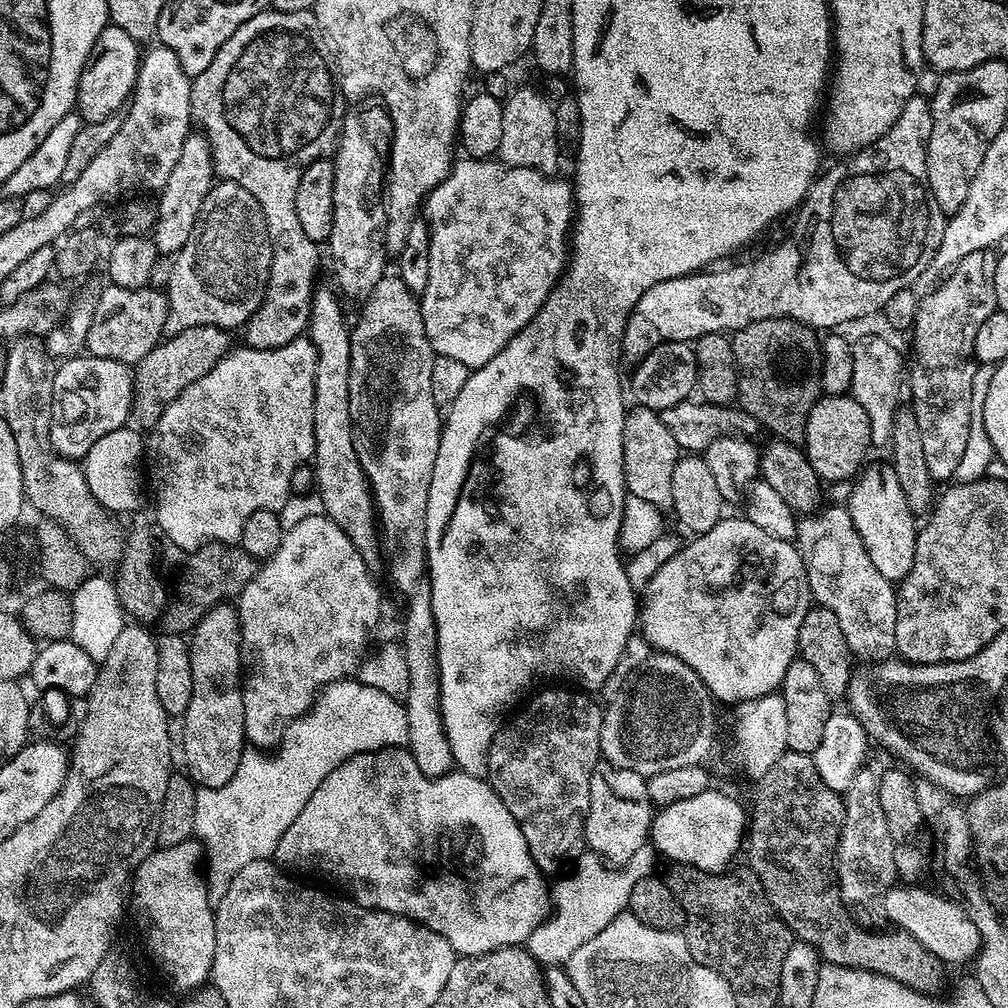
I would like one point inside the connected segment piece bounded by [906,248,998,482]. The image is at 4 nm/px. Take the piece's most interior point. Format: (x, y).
(947, 320)

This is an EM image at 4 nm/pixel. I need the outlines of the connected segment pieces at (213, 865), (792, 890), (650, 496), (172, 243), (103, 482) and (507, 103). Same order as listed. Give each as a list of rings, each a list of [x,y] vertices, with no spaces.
[[[357,678],[330,682],[325,688],[321,688],[316,693],[316,701],[312,707],[284,725],[280,743],[275,745],[271,754],[260,750],[245,751],[244,757],[238,762],[238,770],[234,770],[234,778],[230,778],[226,786],[197,787],[194,836],[204,847],[208,899],[213,902],[221,900],[226,890],[230,890],[234,874],[238,874],[242,866],[250,866],[250,862],[271,857],[275,853],[282,834],[290,830],[290,822],[298,818],[302,806],[306,806],[310,794],[314,794],[314,790],[322,786],[322,778],[326,778],[326,774],[338,770],[338,766],[354,758],[354,754],[377,752],[380,748],[402,748],[407,743],[406,710],[399,699],[373,686],[364,685]]]
[[[791,750],[784,752],[782,758],[778,758],[778,762],[774,762],[774,766],[770,766],[770,770],[766,770],[766,774],[762,774],[762,778],[755,781],[754,788],[756,788],[756,797],[752,800],[752,808],[750,804],[750,823],[746,828],[746,852],[748,848],[747,867],[759,878],[760,885],[770,902],[770,906],[779,914],[781,922],[792,931],[793,937],[797,941],[813,947],[824,964],[866,970],[867,972],[873,972],[875,976],[884,977],[885,980],[893,980],[902,986],[913,988],[916,992],[925,994],[935,993],[937,991],[935,988],[939,986],[940,979],[943,978],[946,968],[930,950],[926,950],[926,947],[922,946],[921,942],[918,942],[915,937],[906,931],[891,930],[892,932],[876,932],[880,930],[869,930],[867,927],[861,926],[856,917],[852,915],[850,909],[844,905],[844,899],[840,896],[840,882],[836,878],[836,865],[834,863],[836,843],[844,825],[844,798],[841,793],[835,792],[829,786],[826,786],[822,778],[819,777],[813,757],[806,752],[794,752]]]
[[[652,406],[629,407],[622,430],[624,483],[627,493],[650,502],[661,512],[672,507],[672,476],[682,450],[662,423],[659,411]]]
[[[190,134],[182,146],[182,154],[178,154],[178,162],[174,162],[174,170],[170,170],[170,178],[166,178],[164,187],[155,201],[156,224],[150,231],[150,239],[156,245],[157,253],[175,254],[182,250],[190,230],[194,230],[200,218],[202,202],[208,191],[212,189],[214,173],[212,170],[212,151],[208,140],[202,134]]]
[[[125,426],[118,431],[111,431],[108,434],[104,434],[102,438],[98,438],[97,442],[94,442],[94,445],[90,446],[90,450],[84,455],[82,461],[84,478],[92,497],[105,511],[115,514],[115,512],[132,512],[139,508],[142,502],[140,492],[142,486],[144,487],[142,461],[145,452],[146,446],[143,435],[137,429],[130,426]]]
[[[516,88],[503,101],[502,142],[498,159],[512,168],[533,168],[545,174],[555,173],[562,149],[554,130],[554,104],[536,88]]]

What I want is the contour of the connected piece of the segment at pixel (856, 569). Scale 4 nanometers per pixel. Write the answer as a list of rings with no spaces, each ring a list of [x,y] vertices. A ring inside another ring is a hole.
[[[832,506],[836,508],[821,507],[815,512],[801,515],[796,522],[795,545],[806,570],[808,590],[811,599],[819,607],[829,608],[838,618],[838,626],[842,626],[842,634],[846,634],[848,651],[855,657],[880,656],[891,653],[896,647],[894,626],[896,625],[896,593],[894,584],[878,572],[866,546],[862,546],[862,538],[858,530],[854,530],[854,522],[850,518],[847,507]]]

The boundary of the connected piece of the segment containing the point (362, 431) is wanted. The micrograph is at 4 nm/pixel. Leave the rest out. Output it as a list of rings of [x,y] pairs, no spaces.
[[[385,274],[374,286],[372,293],[363,301],[364,309],[360,312],[356,324],[350,328],[350,418],[352,419],[352,437],[354,438],[354,450],[358,462],[362,466],[368,486],[372,489],[372,498],[376,506],[378,517],[378,543],[382,549],[383,567],[388,567],[388,576],[392,584],[401,594],[411,592],[426,572],[426,553],[424,539],[426,538],[426,502],[430,498],[430,478],[434,478],[434,462],[438,458],[438,446],[440,445],[440,429],[442,427],[442,408],[434,398],[434,390],[430,390],[430,370],[434,353],[430,342],[426,338],[426,326],[422,322],[422,310],[417,295],[402,282],[399,275]]]

